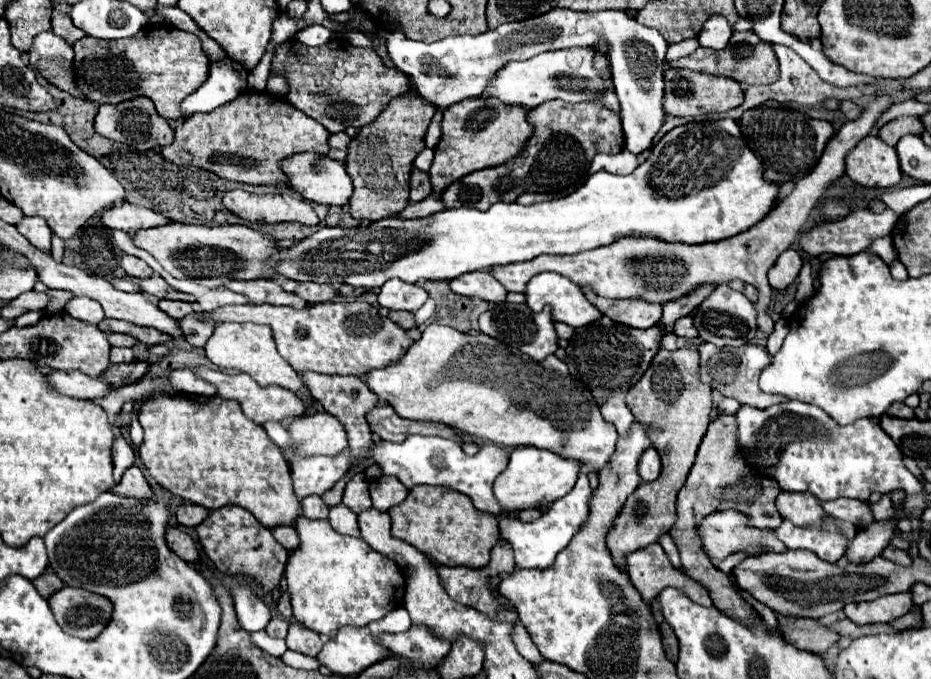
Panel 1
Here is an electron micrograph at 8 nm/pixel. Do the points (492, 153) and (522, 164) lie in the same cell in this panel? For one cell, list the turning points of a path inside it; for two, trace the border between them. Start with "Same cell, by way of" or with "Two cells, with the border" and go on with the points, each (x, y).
Two cells, with the border (462, 179), (469, 175), (469, 173), (473, 173), (473, 171), (505, 164), (520, 154), (523, 145), (532, 135), (532, 126)

